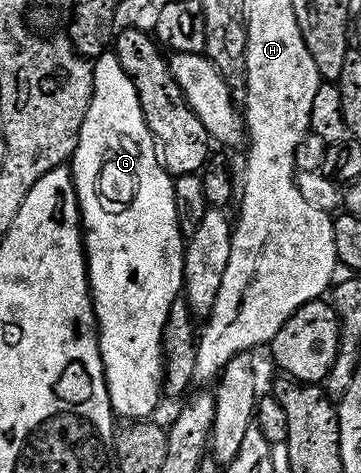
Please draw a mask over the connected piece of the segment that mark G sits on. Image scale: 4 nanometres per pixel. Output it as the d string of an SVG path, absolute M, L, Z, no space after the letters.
M105 54L95 61L94 90L90 110L86 114L86 122L82 122L82 134L73 154L70 167L72 178L76 181L76 198L80 201L80 215L84 231L84 243L88 257L88 283L92 285L92 303L96 306L96 322L100 337L100 352L104 356L104 377L108 383L108 393L112 410L124 422L148 422L164 396L164 331L170 318L170 310L174 301L181 299L184 291L184 250L185 233L180 231L178 222L178 206L176 205L176 185L174 177L164 167L159 152L156 151L156 140L148 129L148 123L142 110L142 102L138 98L138 90L134 90L134 82L130 82L130 74L122 70L122 62L114 54Z

